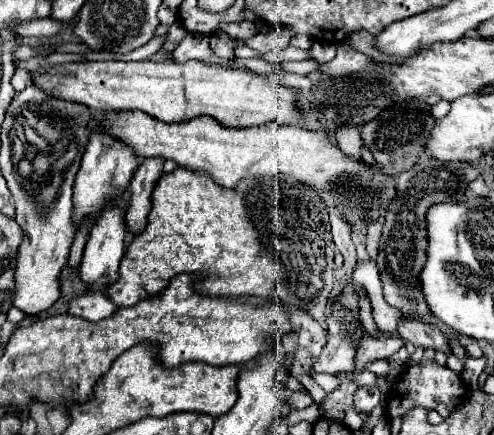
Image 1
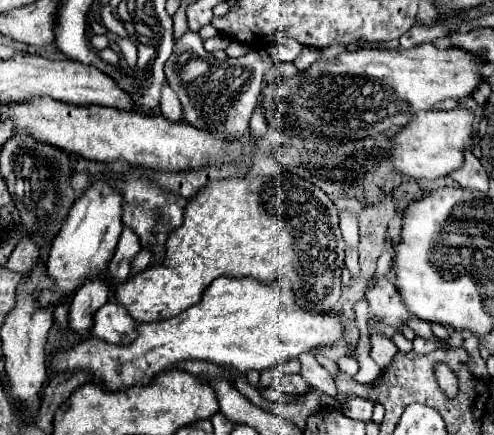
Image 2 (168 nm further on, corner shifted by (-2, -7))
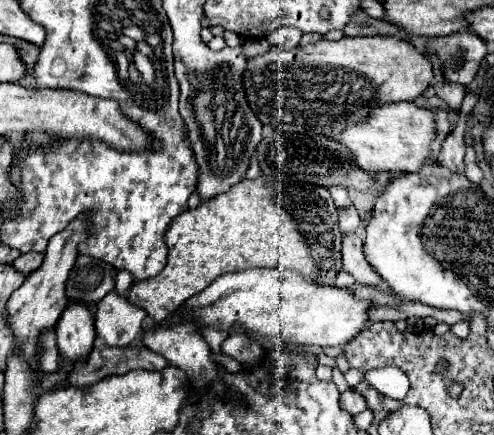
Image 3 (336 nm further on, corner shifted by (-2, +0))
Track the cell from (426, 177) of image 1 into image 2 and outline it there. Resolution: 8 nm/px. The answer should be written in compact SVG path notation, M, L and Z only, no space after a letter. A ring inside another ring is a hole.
M404 179L402 181L402 185L398 187L398 189L394 189L394 193L392 193L392 199L394 199L394 205L396 205L396 213L400 215L400 219L404 217L404 209L410 205L410 203L414 203L414 201L418 201L420 197L424 197L424 189L420 187L420 183L416 183L416 179Z

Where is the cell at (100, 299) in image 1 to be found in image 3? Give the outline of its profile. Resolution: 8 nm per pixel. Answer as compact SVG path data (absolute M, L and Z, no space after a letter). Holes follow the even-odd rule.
M110 292L96 304L96 308L96 334L108 346L128 346L142 332L146 312L144 308L130 304L126 296Z

